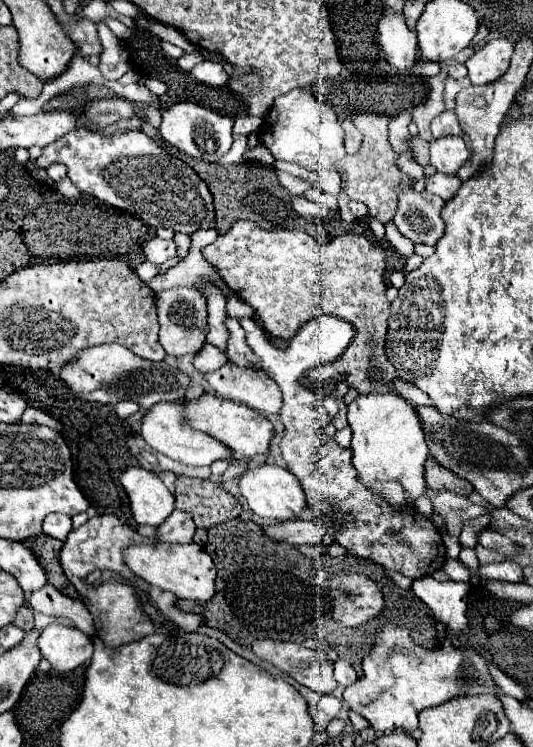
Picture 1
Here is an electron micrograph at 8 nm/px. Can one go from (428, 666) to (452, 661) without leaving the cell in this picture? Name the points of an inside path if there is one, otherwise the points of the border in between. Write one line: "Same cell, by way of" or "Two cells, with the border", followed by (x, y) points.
Same cell, by way of (440, 672)

